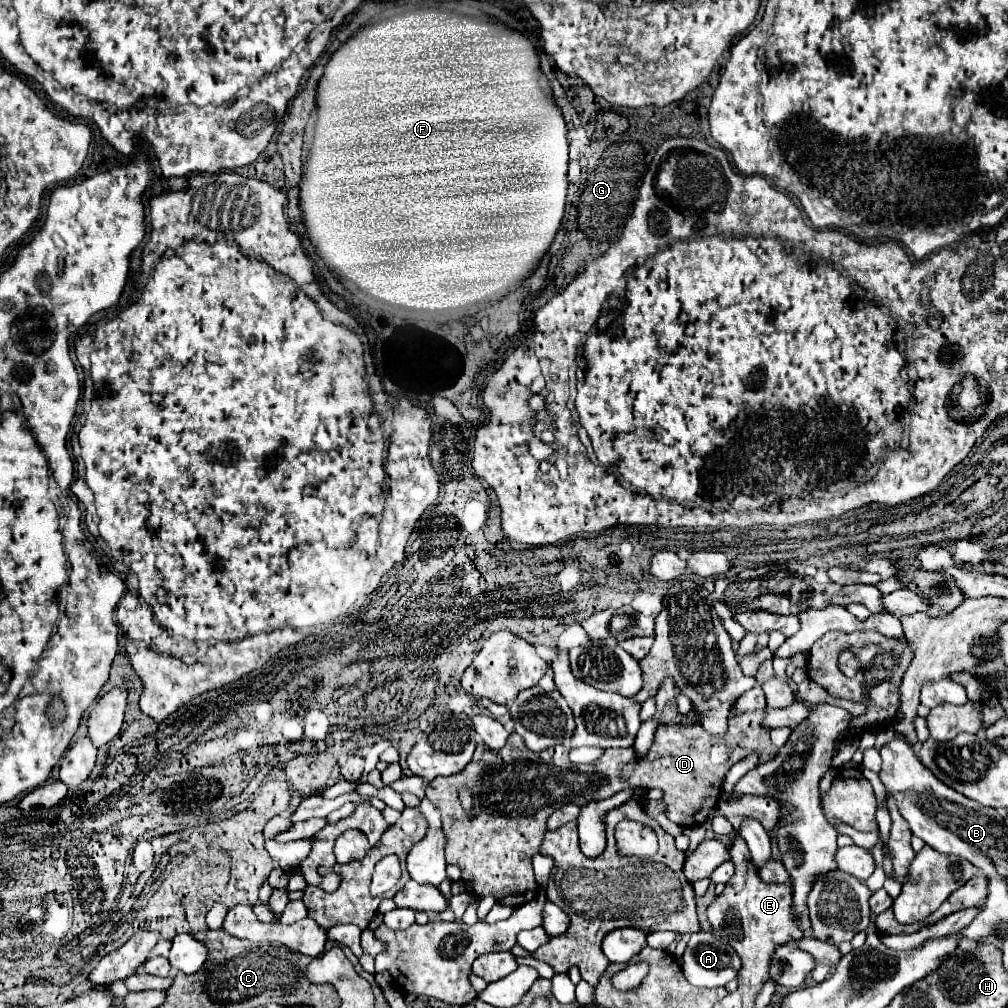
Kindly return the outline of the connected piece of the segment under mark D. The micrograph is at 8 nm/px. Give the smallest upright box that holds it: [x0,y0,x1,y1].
[426,710,778,906]

